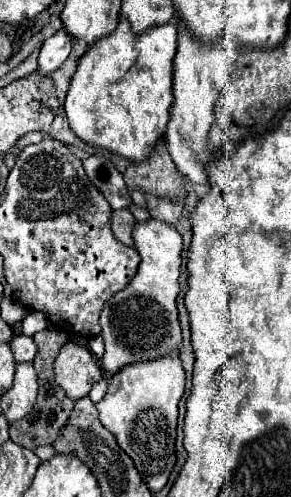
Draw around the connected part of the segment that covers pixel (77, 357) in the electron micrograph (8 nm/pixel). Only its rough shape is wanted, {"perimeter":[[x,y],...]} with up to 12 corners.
{"perimeter":[[65,343],[53,363],[69,399],[103,379],[87,347]]}

